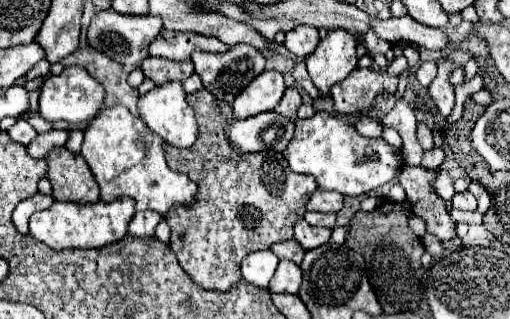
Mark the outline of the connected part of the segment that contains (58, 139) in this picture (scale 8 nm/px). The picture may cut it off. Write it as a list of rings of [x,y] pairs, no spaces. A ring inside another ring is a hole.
[[[48,130],[44,134],[38,134],[38,138],[26,146],[28,154],[34,154],[34,158],[44,158],[52,148],[56,146],[64,146],[68,140],[68,132],[66,130]]]

